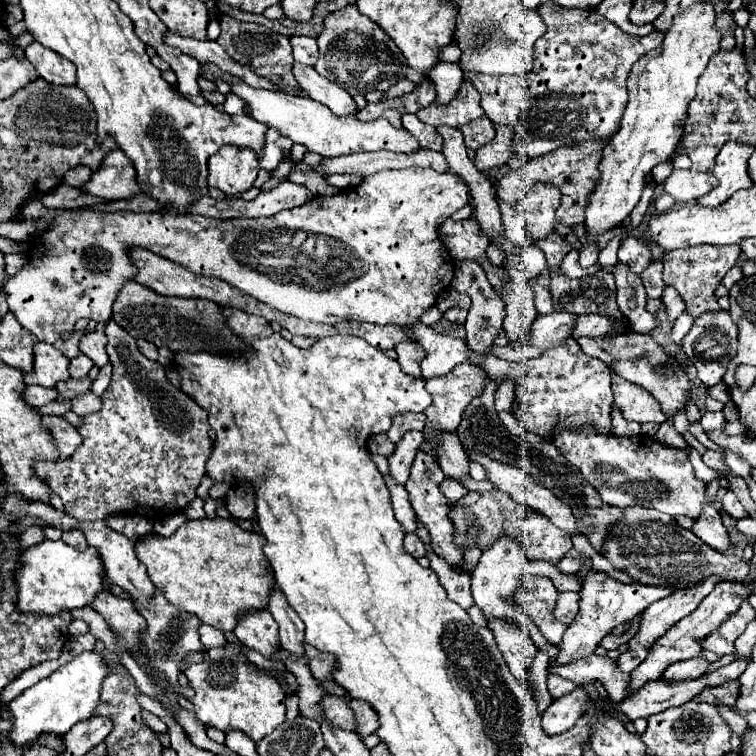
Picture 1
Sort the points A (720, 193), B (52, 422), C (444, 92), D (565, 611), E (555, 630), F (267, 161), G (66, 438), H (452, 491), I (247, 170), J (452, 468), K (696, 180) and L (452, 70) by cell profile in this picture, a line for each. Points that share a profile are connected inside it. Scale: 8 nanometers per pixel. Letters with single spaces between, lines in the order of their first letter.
A
B G
C L
D
E
F
H
I
J
K

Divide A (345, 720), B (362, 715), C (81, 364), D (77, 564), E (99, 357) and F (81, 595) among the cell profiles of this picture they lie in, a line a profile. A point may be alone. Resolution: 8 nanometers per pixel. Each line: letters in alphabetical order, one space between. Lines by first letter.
A
B
C
D F
E

